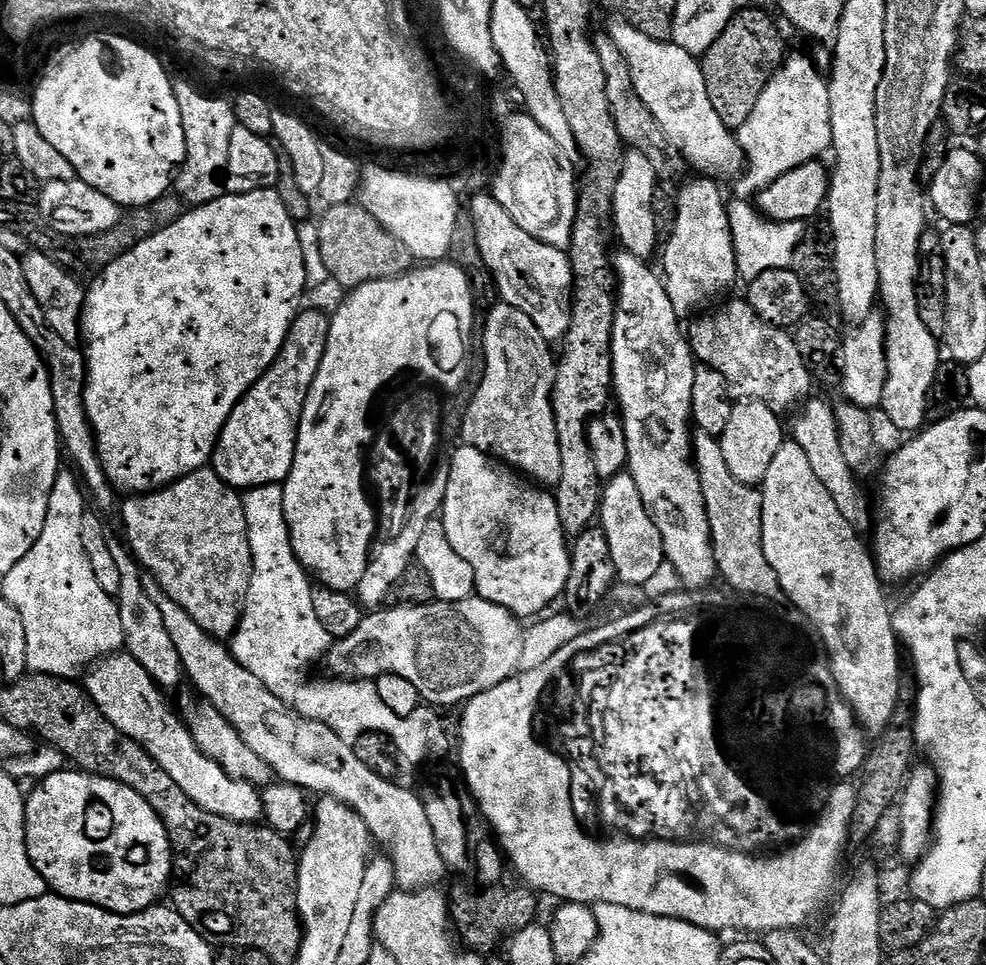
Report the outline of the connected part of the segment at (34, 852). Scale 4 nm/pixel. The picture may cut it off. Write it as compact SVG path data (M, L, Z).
M83 770L68 771L49 774L35 785L37 788L32 793L27 793L25 830L28 861L57 896L65 896L79 904L93 904L119 916L153 907L163 892L165 895L174 876L172 847L158 814L150 802L146 802L142 794L130 790L130 786Z

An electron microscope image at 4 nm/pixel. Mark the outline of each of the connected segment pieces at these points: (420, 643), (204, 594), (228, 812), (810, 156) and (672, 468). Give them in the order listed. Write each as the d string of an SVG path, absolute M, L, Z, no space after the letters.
M479 598L457 604L433 602L417 608L384 606L369 611L354 634L333 643L328 650L326 665L336 678L359 678L375 682L380 676L401 676L416 687L421 701L441 709L451 704L460 706L517 675L526 631L525 625L520 624L523 623L510 610Z
M205 466L196 472L186 474L180 480L174 481L173 484L167 484L165 488L158 488L155 492L145 492L143 494L132 494L127 497L124 504L124 532L126 543L132 555L138 561L138 564L145 573L152 575L151 579L160 585L163 595L170 597L202 630L217 638L231 637L240 625L240 617L244 611L244 603L248 600L248 591L250 590L250 578L252 577L252 555L250 554L250 538L248 537L248 528L246 524L246 510L243 508L243 495L237 489L232 488L218 474L213 472L211 467Z
M113 654L96 661L87 669L82 687L115 728L122 730L126 738L141 744L150 758L154 758L154 762L158 762L158 766L166 770L178 786L182 786L182 794L186 794L190 802L202 806L202 810L210 810L210 814L218 814L218 818L230 818L230 822L254 824L264 820L261 789L226 774L218 762L211 760L196 745L181 713L177 709L175 712L164 701L165 693L160 685L150 678L150 674L146 674L146 670L142 670L133 656Z
M789 55L774 78L770 78L766 90L762 90L762 98L758 98L754 114L750 114L736 132L736 141L740 143L746 161L744 171L735 181L737 197L755 197L782 178L782 174L803 164L819 161L820 155L831 149L828 80L820 77L819 71L821 69L811 55Z
M623 250L617 251L614 256L614 272L620 275L618 287L616 290L616 317L612 323L612 382L614 385L614 400L620 403L618 415L622 419L625 434L626 448L629 451L627 471L632 473L634 482L638 482L638 494L642 494L642 502L646 510L654 518L658 526L658 534L662 534L664 543L664 559L674 564L674 569L678 572L678 578L681 579L683 587L688 590L704 590L709 587L712 579L717 579L718 569L716 567L716 555L712 549L712 535L710 534L710 522L706 514L706 502L702 494L702 484L700 482L700 471L696 469L693 463L693 435L694 421L692 418L692 399L694 398L694 374L698 367L698 361L693 356L692 348L688 343L685 329L682 326L682 320L676 316L673 303L667 293L665 281L659 275L657 277L652 273L651 263L648 260L639 260L633 252Z

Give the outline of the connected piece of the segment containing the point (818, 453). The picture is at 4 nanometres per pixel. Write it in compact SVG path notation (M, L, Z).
M813 400L807 401L799 411L801 414L794 424L793 443L800 446L809 457L814 474L821 479L822 486L830 491L831 497L838 505L838 510L842 510L842 518L846 518L846 522L850 522L850 526L854 526L857 530L864 530L868 523L869 525L873 523L873 520L871 514L868 513L868 500L864 497L863 490L860 489L861 481L850 470L846 462L846 454L842 454L835 411L830 404L828 406L820 400Z

